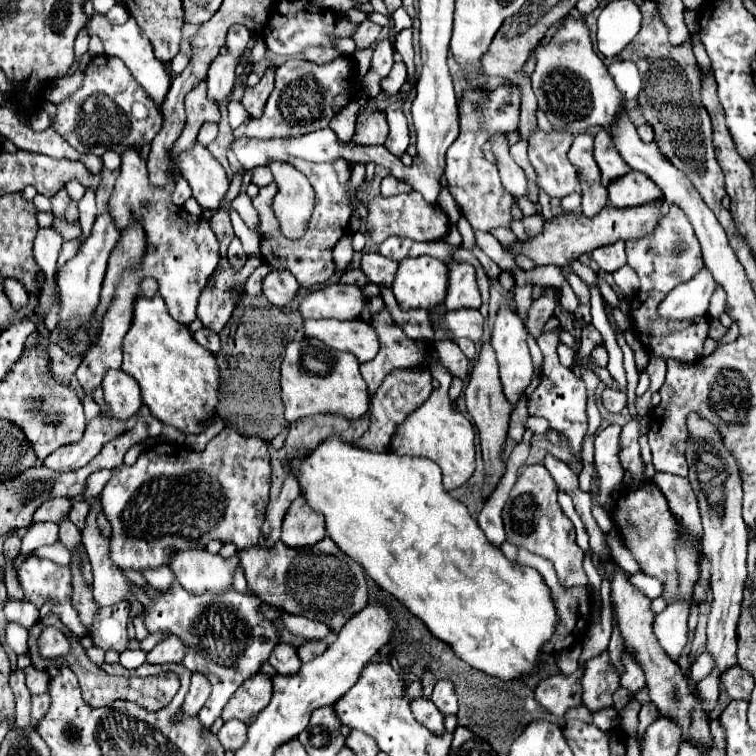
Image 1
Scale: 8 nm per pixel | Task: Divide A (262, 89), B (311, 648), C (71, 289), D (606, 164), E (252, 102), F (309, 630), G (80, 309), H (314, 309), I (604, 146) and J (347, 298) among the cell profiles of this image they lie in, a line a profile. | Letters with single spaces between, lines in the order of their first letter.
A E
B
C G
D I
F
H J

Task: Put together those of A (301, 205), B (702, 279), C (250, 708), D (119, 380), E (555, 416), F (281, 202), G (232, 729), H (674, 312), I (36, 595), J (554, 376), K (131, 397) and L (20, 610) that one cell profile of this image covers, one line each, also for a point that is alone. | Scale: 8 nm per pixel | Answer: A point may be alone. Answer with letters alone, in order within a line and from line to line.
A F
B H
C
D K
E J
G
I
L

